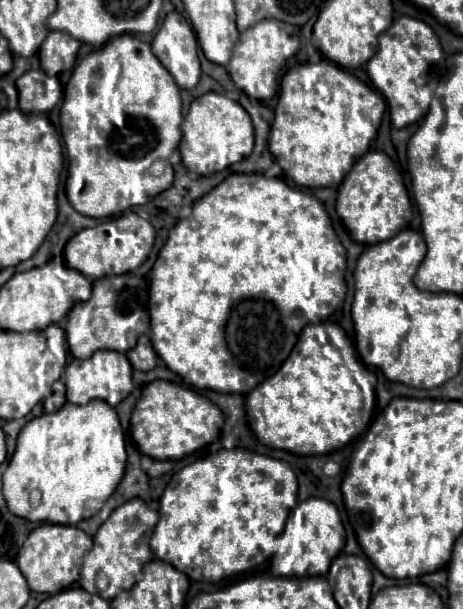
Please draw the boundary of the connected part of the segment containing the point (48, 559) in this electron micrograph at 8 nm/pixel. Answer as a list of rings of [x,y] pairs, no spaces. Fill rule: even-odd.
[[[44,523],[36,527],[24,541],[18,553],[18,567],[24,573],[32,591],[58,593],[70,587],[80,577],[84,555],[90,553],[90,549],[92,549],[92,537],[86,535],[82,529],[72,527],[72,525]]]

